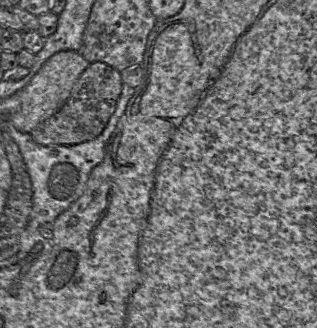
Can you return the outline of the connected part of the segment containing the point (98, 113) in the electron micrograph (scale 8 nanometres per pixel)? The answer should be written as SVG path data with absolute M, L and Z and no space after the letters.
M104 62L90 63L76 81L64 105L30 133L33 141L45 146L76 145L96 138L114 112L122 83L121 74L115 68Z

